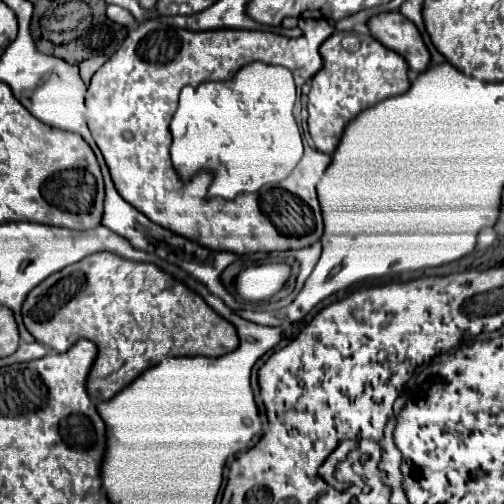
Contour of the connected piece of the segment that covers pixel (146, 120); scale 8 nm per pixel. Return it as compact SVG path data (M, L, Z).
M150 18L138 24L136 30L128 32L120 48L110 56L110 60L92 76L86 92L86 120L92 132L96 146L100 148L112 182L118 194L154 224L180 234L188 240L198 242L210 250L224 250L234 254L254 254L254 252L280 252L280 250L298 250L312 246L322 236L322 214L316 198L316 184L322 178L324 170L330 164L330 156L318 152L310 146L304 148L302 160L296 164L292 174L278 184L264 186L254 194L238 194L234 200L208 198L208 186L213 176L208 170L201 170L192 180L180 180L176 168L170 160L170 120L178 106L178 94L186 84L202 84L206 80L226 80L232 78L248 62L278 64L292 68L294 82L300 88L308 78L312 78L322 68L322 58L318 54L320 44L334 32L328 20L302 20L302 36L286 38L272 32L252 32L252 30L210 30L210 32L192 32L182 28L164 26L160 20Z

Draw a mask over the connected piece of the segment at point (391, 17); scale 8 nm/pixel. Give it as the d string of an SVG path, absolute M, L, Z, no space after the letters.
M382 12L368 20L370 34L388 50L398 52L414 72L426 70L430 54L416 26L408 22L400 12Z

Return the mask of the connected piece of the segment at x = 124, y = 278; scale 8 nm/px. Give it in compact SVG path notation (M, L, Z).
M96 252L68 266L68 270L60 270L60 274L52 274L52 278L40 282L40 286L36 286L36 290L32 290L22 304L22 322L26 330L36 338L36 342L52 346L56 352L68 350L80 338L96 344L98 356L86 380L86 390L92 402L98 402L98 398L110 400L144 370L156 366L156 362L164 356L218 358L236 350L238 346L236 328L228 320L220 318L198 294L192 294L192 290L188 290L182 282L168 278L168 274L164 274L158 266L132 262L112 252Z

